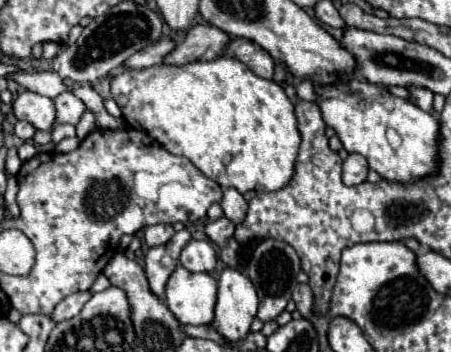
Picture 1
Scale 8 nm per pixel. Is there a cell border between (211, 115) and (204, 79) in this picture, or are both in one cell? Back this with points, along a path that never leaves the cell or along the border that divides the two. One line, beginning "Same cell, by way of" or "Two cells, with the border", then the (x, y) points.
Same cell, by way of (209, 97)

